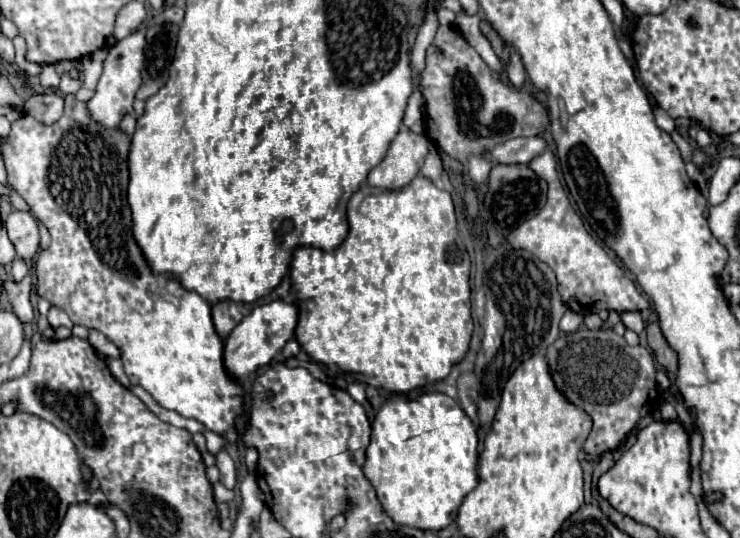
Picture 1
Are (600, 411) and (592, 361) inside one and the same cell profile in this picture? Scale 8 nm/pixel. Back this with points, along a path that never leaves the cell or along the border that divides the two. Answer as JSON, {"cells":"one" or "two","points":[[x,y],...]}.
{"cells":"one","points":[[595,407]]}

